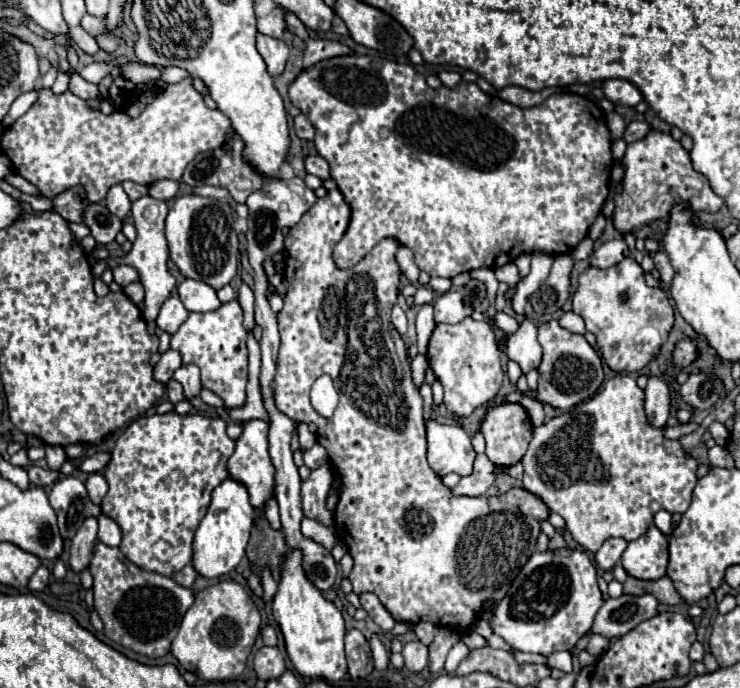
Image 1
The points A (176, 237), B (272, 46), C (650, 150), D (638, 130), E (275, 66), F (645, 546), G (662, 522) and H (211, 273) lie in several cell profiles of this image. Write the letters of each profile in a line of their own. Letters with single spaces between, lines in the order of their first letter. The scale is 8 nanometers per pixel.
A H
B E
C
D
F
G

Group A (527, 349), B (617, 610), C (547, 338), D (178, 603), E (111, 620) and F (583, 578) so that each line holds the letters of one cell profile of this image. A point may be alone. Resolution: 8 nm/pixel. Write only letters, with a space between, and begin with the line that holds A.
A
B
C
D E
F

